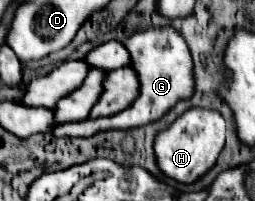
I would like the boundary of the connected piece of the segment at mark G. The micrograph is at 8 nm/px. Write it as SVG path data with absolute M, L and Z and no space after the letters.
M151 27L147 31L139 31L125 41L125 49L131 55L131 67L137 71L139 79L139 95L129 105L129 109L101 117L97 121L79 121L79 123L65 123L57 125L51 133L55 137L89 137L97 135L97 131L109 129L133 129L149 125L151 121L161 119L175 103L181 99L189 99L193 95L193 63L191 53L187 49L185 39L173 27Z

